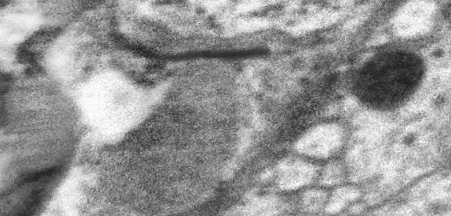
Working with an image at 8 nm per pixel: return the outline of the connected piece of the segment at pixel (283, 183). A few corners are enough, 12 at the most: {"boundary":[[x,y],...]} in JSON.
{"boundary":[[289,150],[275,162],[275,186],[285,194],[313,186],[323,164]]}

